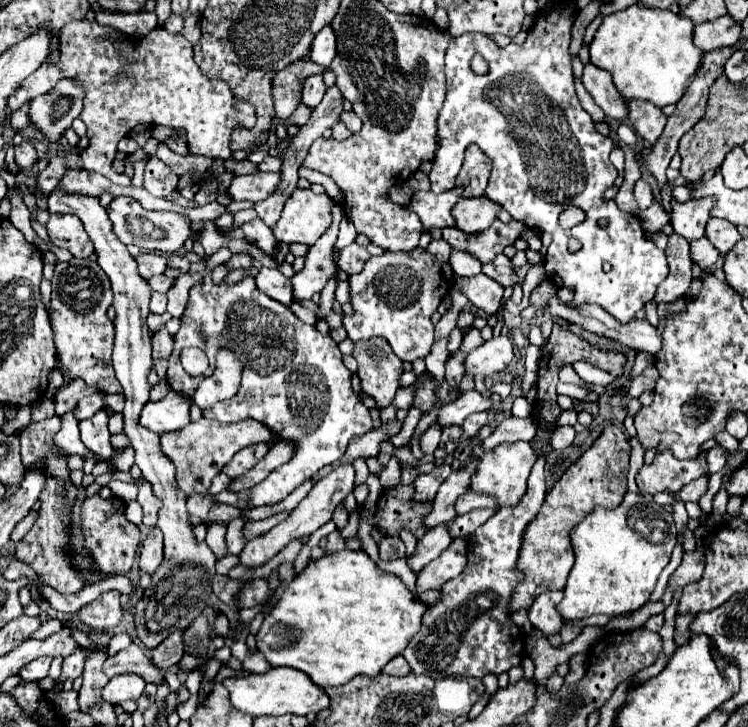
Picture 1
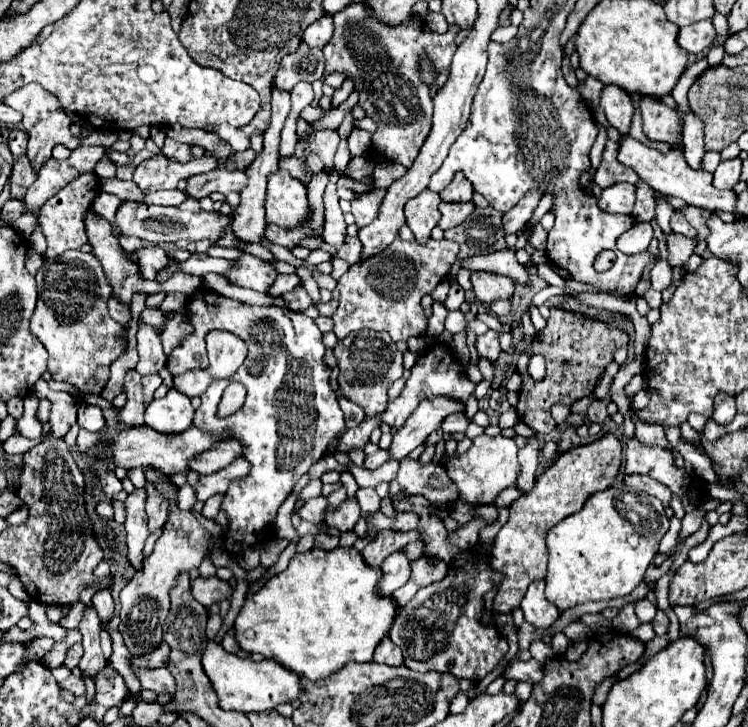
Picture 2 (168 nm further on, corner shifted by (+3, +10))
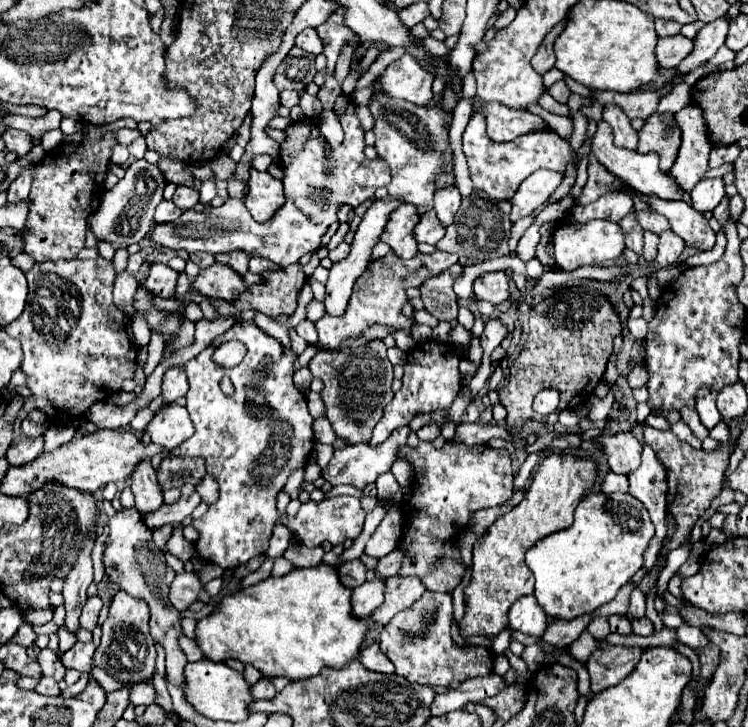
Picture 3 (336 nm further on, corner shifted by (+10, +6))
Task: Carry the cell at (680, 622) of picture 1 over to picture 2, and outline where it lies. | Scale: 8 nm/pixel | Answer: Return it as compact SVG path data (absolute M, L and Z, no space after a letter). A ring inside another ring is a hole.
M659 609L657 615L655 615L655 621L651 621L651 625L653 625L653 629L655 629L657 635L665 635L665 633L667 633L667 627L669 627L669 619L667 619L667 615Z

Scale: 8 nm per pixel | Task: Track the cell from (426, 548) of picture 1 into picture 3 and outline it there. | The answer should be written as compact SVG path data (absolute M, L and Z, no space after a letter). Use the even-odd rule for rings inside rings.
M374 571L372 579L364 581L360 587L354 589L354 593L352 593L352 615L370 617L370 613L378 605L382 605L384 589L386 589L386 577L382 577L378 571Z

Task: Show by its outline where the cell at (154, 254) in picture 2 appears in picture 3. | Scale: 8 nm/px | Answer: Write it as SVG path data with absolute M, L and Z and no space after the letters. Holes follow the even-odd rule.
M152 263L148 269L148 277L142 281L142 285L152 291L154 295L160 297L174 297L174 287L176 287L178 273L164 265L164 263Z

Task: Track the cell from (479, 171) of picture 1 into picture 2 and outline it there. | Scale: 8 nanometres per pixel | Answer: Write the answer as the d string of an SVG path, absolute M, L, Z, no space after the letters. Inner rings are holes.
M457 173L451 185L441 191L441 199L445 203L467 203L471 201L471 195L473 195L473 187L461 173Z

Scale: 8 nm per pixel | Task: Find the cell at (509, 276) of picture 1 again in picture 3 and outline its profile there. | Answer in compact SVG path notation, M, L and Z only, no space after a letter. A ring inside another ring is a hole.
M456 263L450 269L446 269L444 273L424 281L424 285L420 287L426 311L432 317L436 317L438 321L452 321L457 318L458 298L452 291L452 285L462 275L462 271L464 271L464 267L460 263Z

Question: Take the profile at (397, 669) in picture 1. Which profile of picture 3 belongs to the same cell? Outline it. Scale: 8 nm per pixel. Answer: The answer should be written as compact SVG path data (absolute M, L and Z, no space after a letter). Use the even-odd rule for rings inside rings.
M372 643L372 645L364 647L362 653L360 653L360 661L370 671L380 671L380 673L392 673L394 671L392 661L388 661L388 657L380 651L378 643Z

